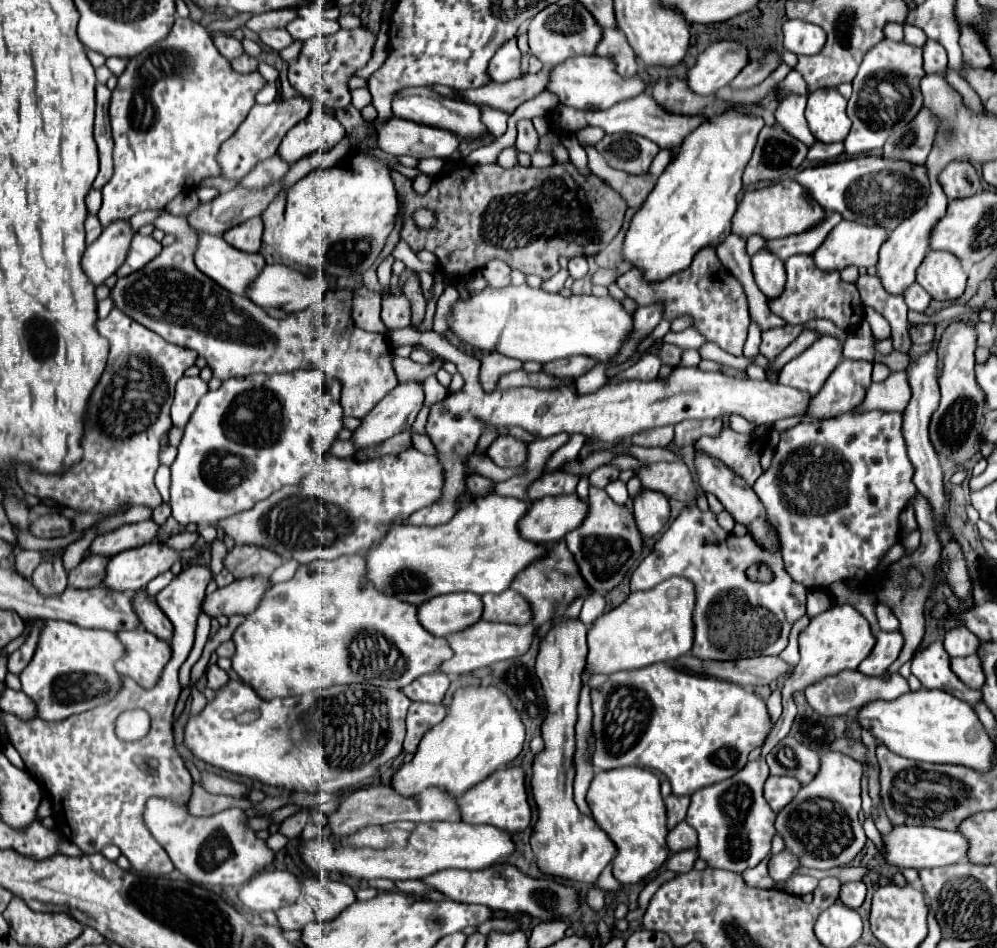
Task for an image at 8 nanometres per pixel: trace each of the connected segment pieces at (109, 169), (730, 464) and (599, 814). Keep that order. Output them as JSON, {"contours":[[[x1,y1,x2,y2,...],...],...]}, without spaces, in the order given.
{"contours":[[[97,84,95,142,99,146,101,168,93,182,95,190,101,190,113,176,113,138,111,138,111,124,109,124,109,100,111,100,111,90,105,84]],[[725,426,717,440,703,436,693,444,693,450,721,460,727,468,739,474,749,486,753,486,753,482,763,474,759,466,759,456,765,434,767,434,765,426,761,426,757,434,737,434,729,426]],[[615,768,597,772,587,792,587,804,599,828,609,834,619,854,613,860,613,876,621,884,637,884,669,858,667,808,659,790,659,778,643,768]]]}

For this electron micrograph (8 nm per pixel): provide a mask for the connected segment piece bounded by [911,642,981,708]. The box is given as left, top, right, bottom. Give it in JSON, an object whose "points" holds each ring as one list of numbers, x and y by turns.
{"points":[[933,642,923,652,917,652,911,666,913,674,921,680,925,688,937,688,957,696,971,708,981,702,981,690,967,688,951,670,951,658,943,648,943,642]]}

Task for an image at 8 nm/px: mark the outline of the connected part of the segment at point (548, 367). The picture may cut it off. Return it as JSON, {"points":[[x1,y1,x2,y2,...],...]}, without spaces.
{"points":[[571,356,565,360,553,360,549,364,545,364,545,372,553,374,553,376,583,376,585,372,589,372,589,368,593,368,597,364,597,358,591,356]]}

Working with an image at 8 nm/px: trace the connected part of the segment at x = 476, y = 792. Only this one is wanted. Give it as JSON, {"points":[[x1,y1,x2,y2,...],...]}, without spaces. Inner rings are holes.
{"points":[[507,766,493,772,493,776,487,776,485,780,481,780,481,784,475,784,459,798,459,808,461,808,463,822,489,824,509,834,523,832,531,824,531,806,527,800,523,768]]}

